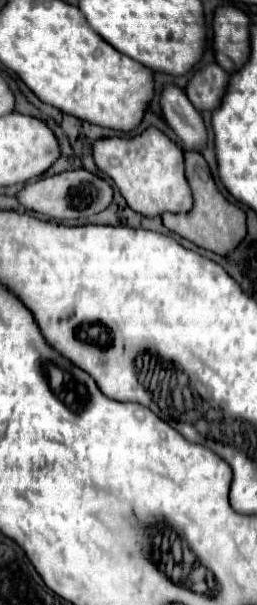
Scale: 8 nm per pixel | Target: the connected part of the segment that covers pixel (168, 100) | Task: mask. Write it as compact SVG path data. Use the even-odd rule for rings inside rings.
M164 84L160 94L160 108L166 116L166 122L182 140L184 150L200 150L206 142L206 128L198 110L190 104L184 90L176 84Z

